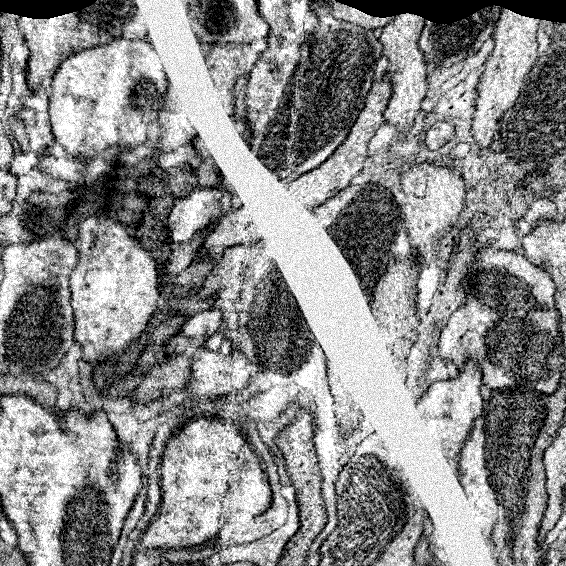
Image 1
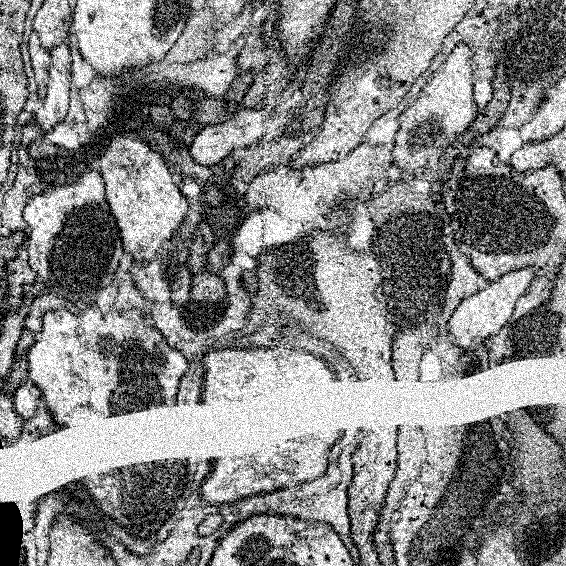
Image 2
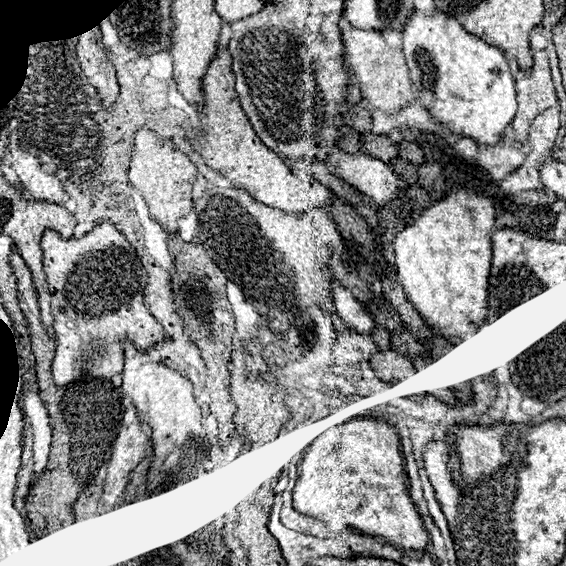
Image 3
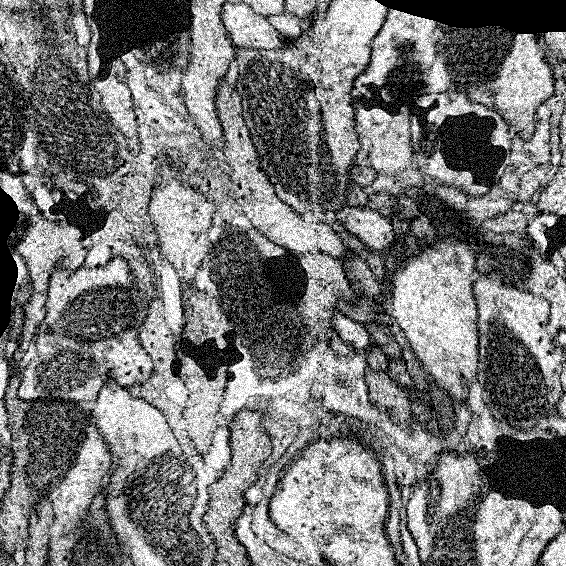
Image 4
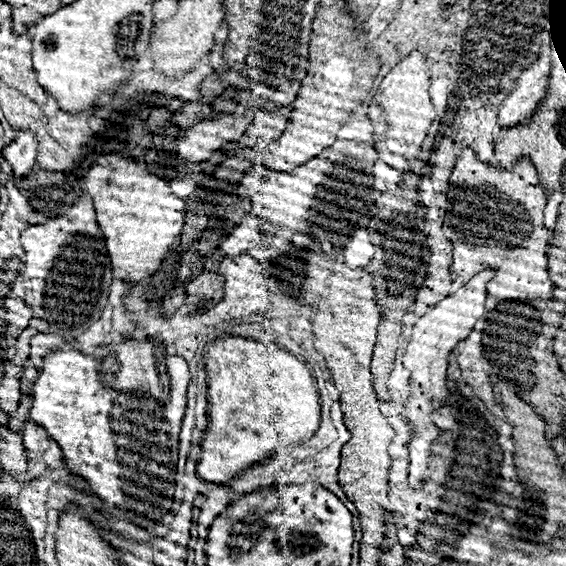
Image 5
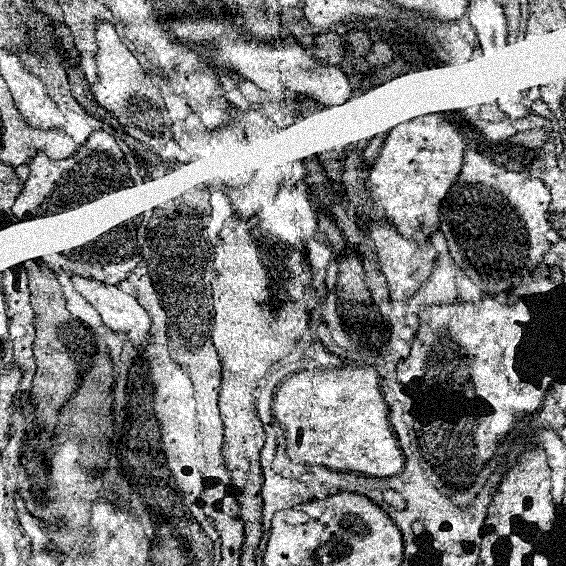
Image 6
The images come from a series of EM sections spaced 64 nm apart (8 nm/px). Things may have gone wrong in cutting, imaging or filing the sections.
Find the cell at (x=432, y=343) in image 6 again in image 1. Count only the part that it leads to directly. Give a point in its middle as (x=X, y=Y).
(x=64, y=479)

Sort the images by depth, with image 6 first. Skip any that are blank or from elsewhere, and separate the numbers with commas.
6, 2, 5, 3, 4, 1

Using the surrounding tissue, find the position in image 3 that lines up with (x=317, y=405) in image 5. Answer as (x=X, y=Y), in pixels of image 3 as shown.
(x=297, y=488)

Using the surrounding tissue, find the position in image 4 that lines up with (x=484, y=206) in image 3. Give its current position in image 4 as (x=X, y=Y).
(x=467, y=244)

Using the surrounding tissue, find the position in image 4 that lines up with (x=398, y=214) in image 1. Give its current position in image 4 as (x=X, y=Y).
(x=212, y=262)

